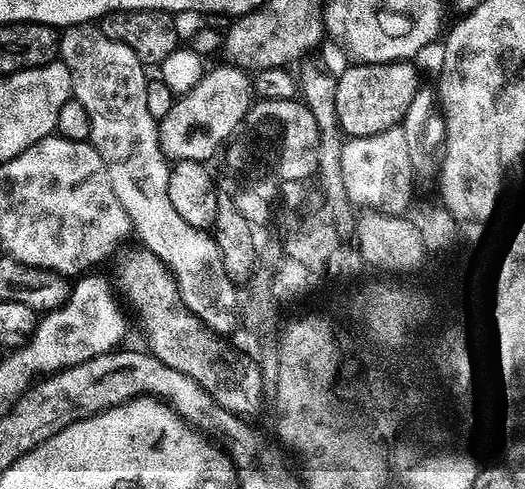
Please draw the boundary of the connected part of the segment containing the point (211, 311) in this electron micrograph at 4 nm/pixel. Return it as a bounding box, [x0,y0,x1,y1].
[59,23,237,334]

